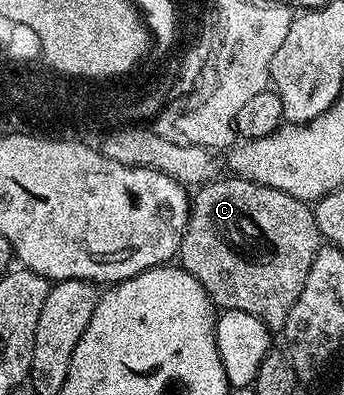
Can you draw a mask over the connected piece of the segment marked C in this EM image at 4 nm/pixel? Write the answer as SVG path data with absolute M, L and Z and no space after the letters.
M215 178L213 181L199 186L193 192L188 225L184 229L184 237L180 241L180 249L176 259L185 271L192 273L192 277L196 277L196 281L200 281L200 285L208 293L210 302L214 304L215 308L222 311L252 313L252 317L260 317L260 321L264 321L264 325L271 333L278 333L281 332L284 321L288 321L288 309L292 309L292 305L296 305L296 297L300 297L300 289L304 289L304 277L308 277L308 269L312 269L312 261L316 258L316 253L320 246L320 236L318 226L316 225L316 217L314 216L314 208L307 200L292 197L280 189L272 189L268 185L253 183L250 179L229 178Z

